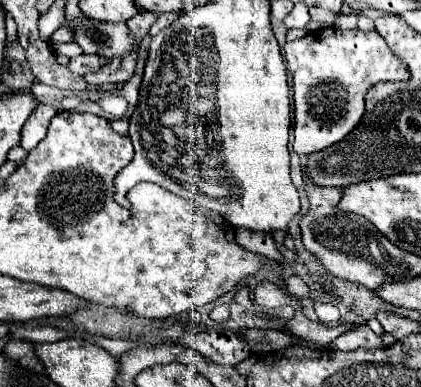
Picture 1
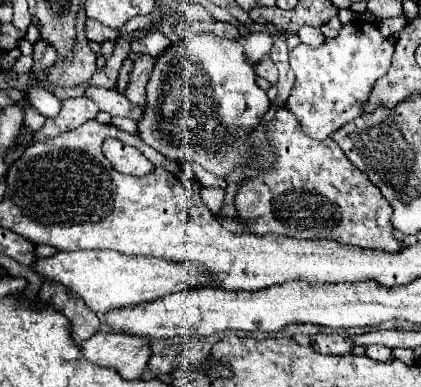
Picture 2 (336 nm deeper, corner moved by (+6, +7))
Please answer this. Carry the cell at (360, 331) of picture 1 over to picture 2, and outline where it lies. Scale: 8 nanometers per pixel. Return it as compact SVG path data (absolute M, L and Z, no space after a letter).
M368 345L366 347L366 355L372 357L374 361L394 361L392 349L384 347L384 345Z

